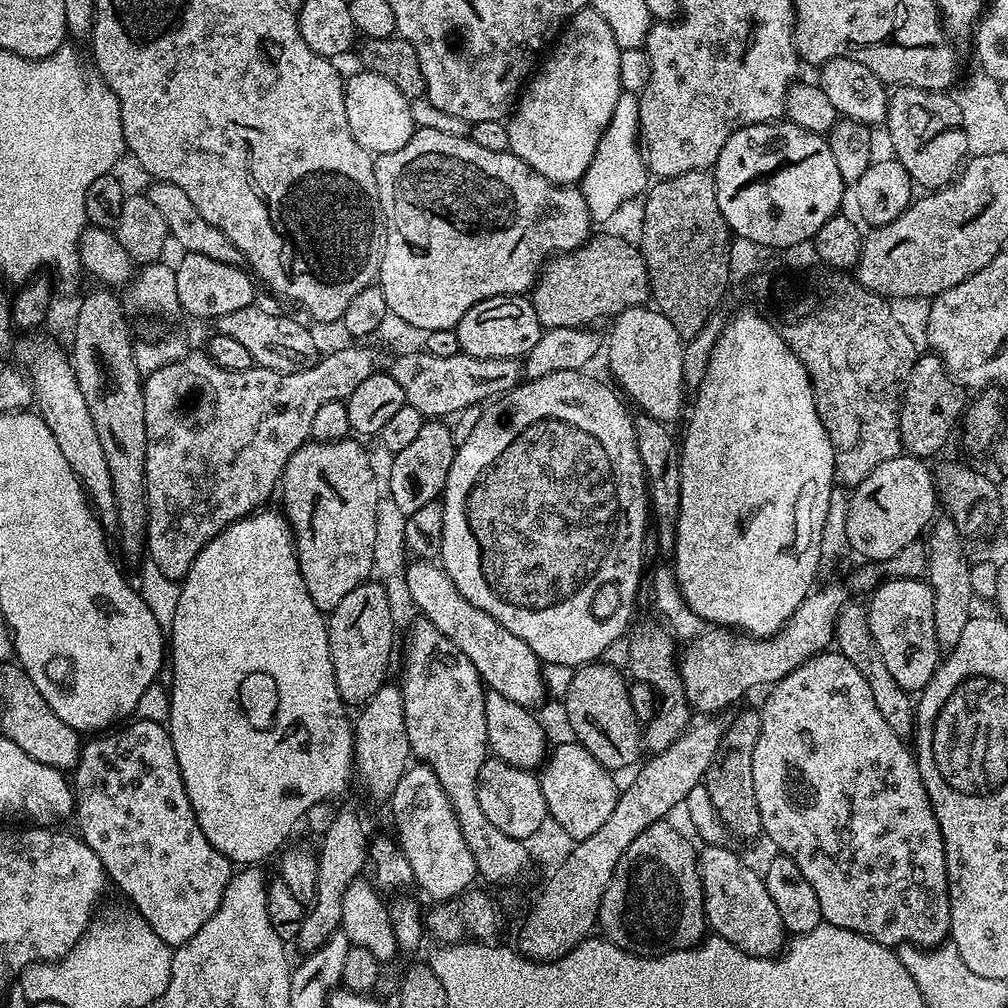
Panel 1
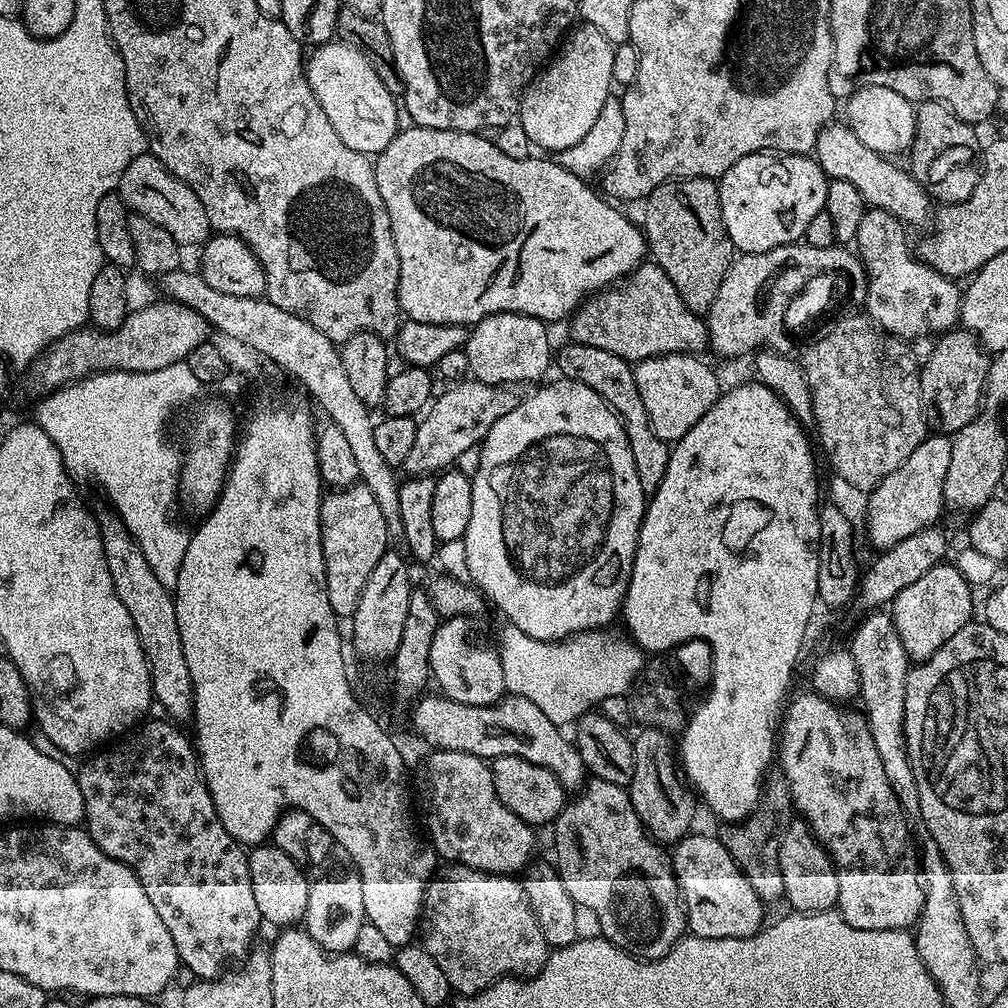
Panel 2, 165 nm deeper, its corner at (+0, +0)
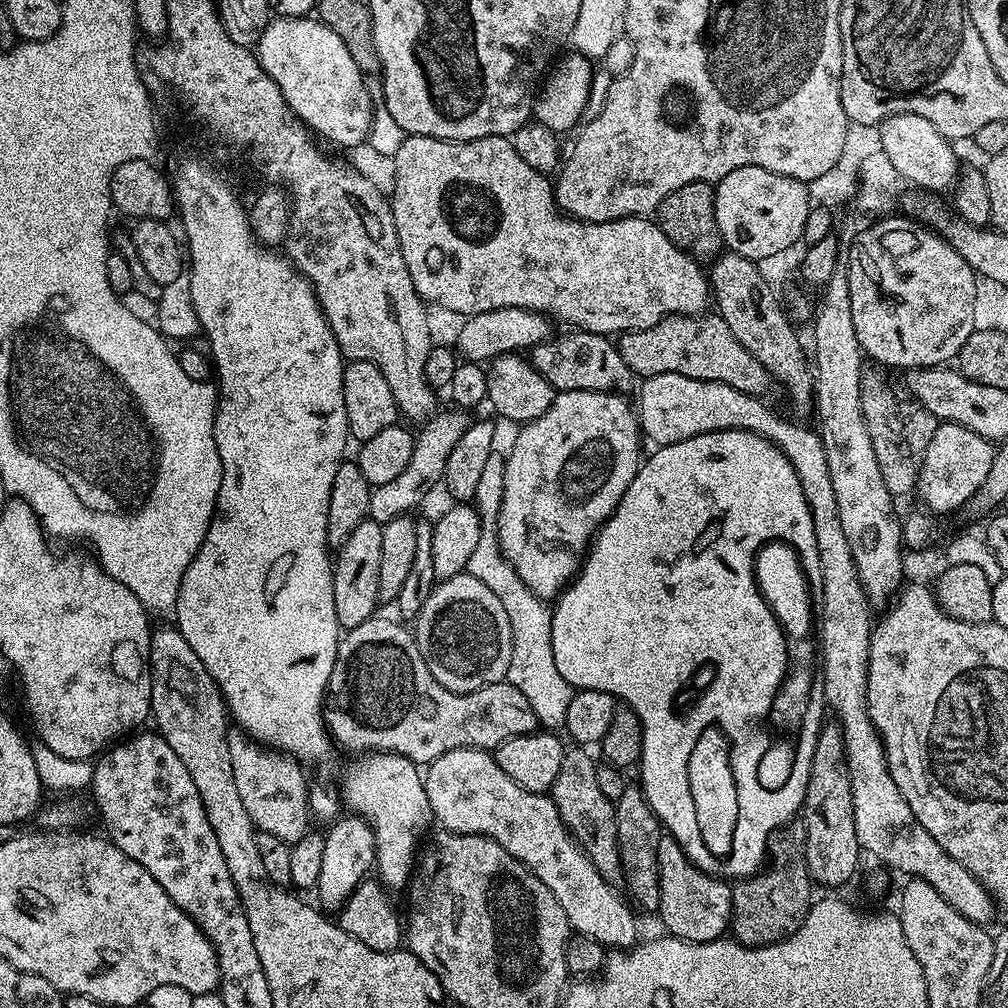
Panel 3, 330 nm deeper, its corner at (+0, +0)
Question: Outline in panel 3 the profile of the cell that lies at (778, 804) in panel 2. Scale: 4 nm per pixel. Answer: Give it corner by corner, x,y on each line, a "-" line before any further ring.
777,835
770,844
770,866
757,872
755,876
745,876
743,880
737,880
731,885
730,932
736,941
748,948
761,948
790,938
790,934
794,934
794,930
798,930
798,926
806,922
806,914
814,903
814,884
805,865
800,862
792,864
791,838
779,836

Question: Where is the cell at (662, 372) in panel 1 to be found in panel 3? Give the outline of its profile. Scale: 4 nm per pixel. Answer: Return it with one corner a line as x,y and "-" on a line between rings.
658,374
646,376
639,381
640,408
638,407
638,423
640,431
645,437
653,440
653,445
663,446
682,442
686,438
694,438
698,434
710,434
722,430
746,430
757,432
766,438
794,466
794,474
798,474
798,482
802,482
802,494
806,494
806,502
814,520
814,538
818,542
820,551
820,565
822,566
822,606
818,609
818,660
822,665
822,679
824,681
824,699
827,707
836,714
846,746
846,760
850,770
850,790
854,794
854,830
858,834
858,842
865,853
877,856
888,868
896,872
905,872
905,877
925,880
962,914
962,918
970,918
970,922
981,926
991,925
992,912
994,916
994,901
984,889
982,882
962,866
914,818
914,810
910,810
910,802
902,798
902,790
898,790
894,778
890,778
890,770
884,753
884,743
872,725
868,713
868,699
866,698
866,682
868,681
868,655
870,654
870,638
874,627
873,609
868,602
868,595
864,593
862,582
858,578
858,566
854,566
854,558
850,554
850,542
846,542
846,533
842,530
842,518
838,518
838,502
834,498
834,482
830,482
830,470
826,466
826,450
820,441
819,431
810,432
798,424
783,420
772,408
764,405
765,401
758,396
742,394
742,390
734,390
734,386
726,386
722,382
706,382
686,378
682,374

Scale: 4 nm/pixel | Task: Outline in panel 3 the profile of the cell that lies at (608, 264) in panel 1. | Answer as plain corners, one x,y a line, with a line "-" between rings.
708,315
668,316
646,330
623,333
618,347
626,366
630,366
632,373
640,378
682,374
695,380
722,382
734,386
734,390
742,390
742,394
767,397
767,392
774,388
771,374
754,354
750,354
750,350
746,350
746,346
742,346
742,342
738,342
738,338
734,338
730,326
726,326
720,315

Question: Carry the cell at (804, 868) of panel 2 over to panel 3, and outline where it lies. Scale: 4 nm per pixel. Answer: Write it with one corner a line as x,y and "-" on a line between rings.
825,722
820,726
818,742
814,746
814,758
810,762
802,820
803,816
808,837
804,840
802,860
809,877
817,885
825,884
828,888
846,883
860,864
862,849
854,830
854,794
850,790
850,770
839,723

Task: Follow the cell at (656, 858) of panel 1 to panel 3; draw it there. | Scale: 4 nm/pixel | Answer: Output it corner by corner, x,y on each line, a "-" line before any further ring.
580,746
565,751
562,767
558,770
550,795
559,816
575,837
577,844
584,849
602,876
614,882
621,877
615,803
606,798
599,789
596,774
598,766
587,752
587,749

